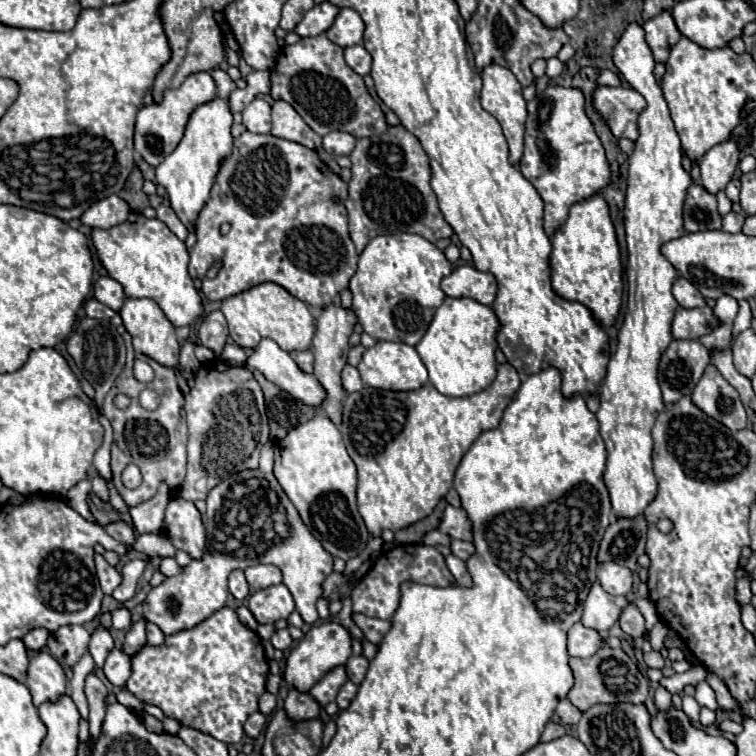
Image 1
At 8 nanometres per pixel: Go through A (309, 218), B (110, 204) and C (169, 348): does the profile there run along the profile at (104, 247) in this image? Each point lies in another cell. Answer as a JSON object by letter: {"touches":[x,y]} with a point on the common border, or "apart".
{"A":{"touches":[187,265]},"B":{"touches":[113,225]},"C":{"touches":[157,305]}}

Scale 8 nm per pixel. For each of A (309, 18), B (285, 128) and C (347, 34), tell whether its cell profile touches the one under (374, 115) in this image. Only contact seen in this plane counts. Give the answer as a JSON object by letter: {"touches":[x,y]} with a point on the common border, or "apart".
{"A":{"touches":[314,35]},"B":{"touches":[300,116]},"C":{"touches":[333,41]}}

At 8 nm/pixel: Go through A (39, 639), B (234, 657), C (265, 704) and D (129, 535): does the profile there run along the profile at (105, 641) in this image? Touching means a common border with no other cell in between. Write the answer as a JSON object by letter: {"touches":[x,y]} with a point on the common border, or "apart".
{"A":"apart","B":"apart","C":"apart","D":"apart"}

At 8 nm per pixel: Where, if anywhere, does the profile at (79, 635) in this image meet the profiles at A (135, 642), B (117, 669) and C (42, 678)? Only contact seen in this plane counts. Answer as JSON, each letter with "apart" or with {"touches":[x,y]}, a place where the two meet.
{"A":"apart","B":"apart","C":{"touches":[56,659]}}

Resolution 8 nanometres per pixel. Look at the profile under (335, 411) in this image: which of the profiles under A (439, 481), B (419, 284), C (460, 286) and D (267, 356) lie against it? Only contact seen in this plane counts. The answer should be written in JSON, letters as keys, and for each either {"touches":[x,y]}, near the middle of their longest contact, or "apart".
{"A":{"touches":[342,410]},"B":{"touches":[354,314]},"C":"apart","D":{"touches":[321,387]}}

